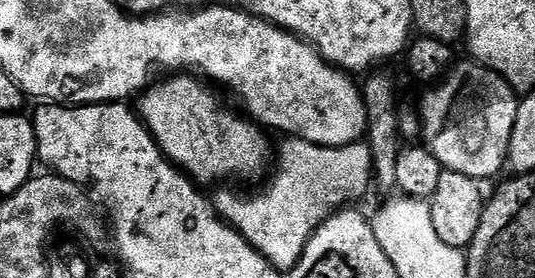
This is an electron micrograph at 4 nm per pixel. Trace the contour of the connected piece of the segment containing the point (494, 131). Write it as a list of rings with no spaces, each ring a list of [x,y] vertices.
[[[475,62],[467,63],[457,63],[439,83],[429,87],[429,92],[418,101],[423,124],[422,140],[436,155],[441,168],[487,182],[491,176],[499,174],[500,167],[503,169],[508,159],[518,96],[513,89],[499,86],[484,100],[484,84],[499,85],[501,78],[489,68]]]

